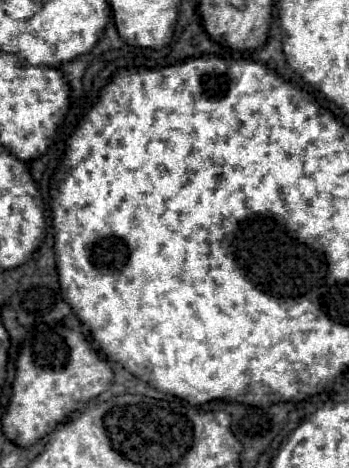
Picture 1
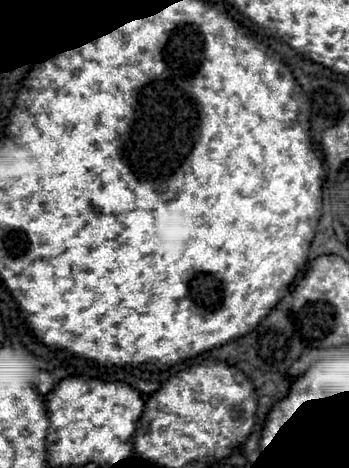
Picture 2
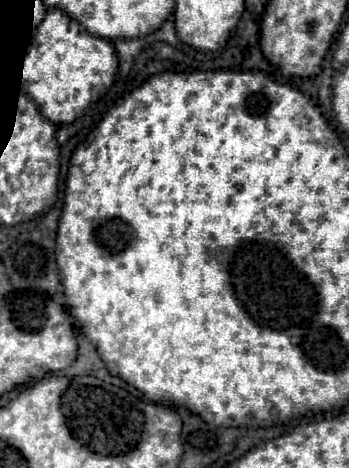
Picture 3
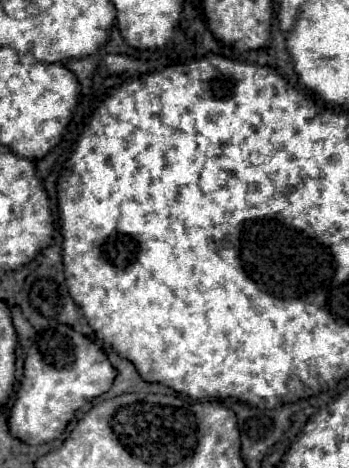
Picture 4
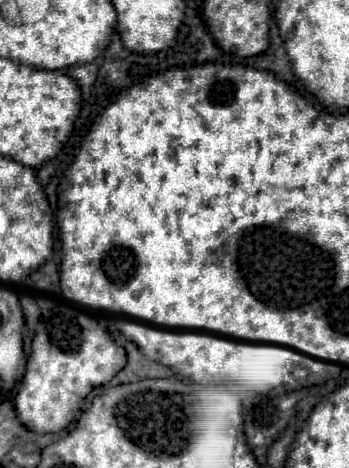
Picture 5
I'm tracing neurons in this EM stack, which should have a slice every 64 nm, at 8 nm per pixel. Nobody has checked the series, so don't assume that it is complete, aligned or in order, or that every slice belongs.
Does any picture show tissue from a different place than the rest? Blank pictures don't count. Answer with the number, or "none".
none

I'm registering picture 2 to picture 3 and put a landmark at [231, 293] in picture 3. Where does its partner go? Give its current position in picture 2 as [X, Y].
[188, 158]

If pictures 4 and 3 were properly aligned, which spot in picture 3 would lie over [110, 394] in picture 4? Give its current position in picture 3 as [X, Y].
[70, 371]

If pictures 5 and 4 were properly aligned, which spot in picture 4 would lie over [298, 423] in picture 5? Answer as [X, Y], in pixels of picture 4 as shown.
[295, 434]

